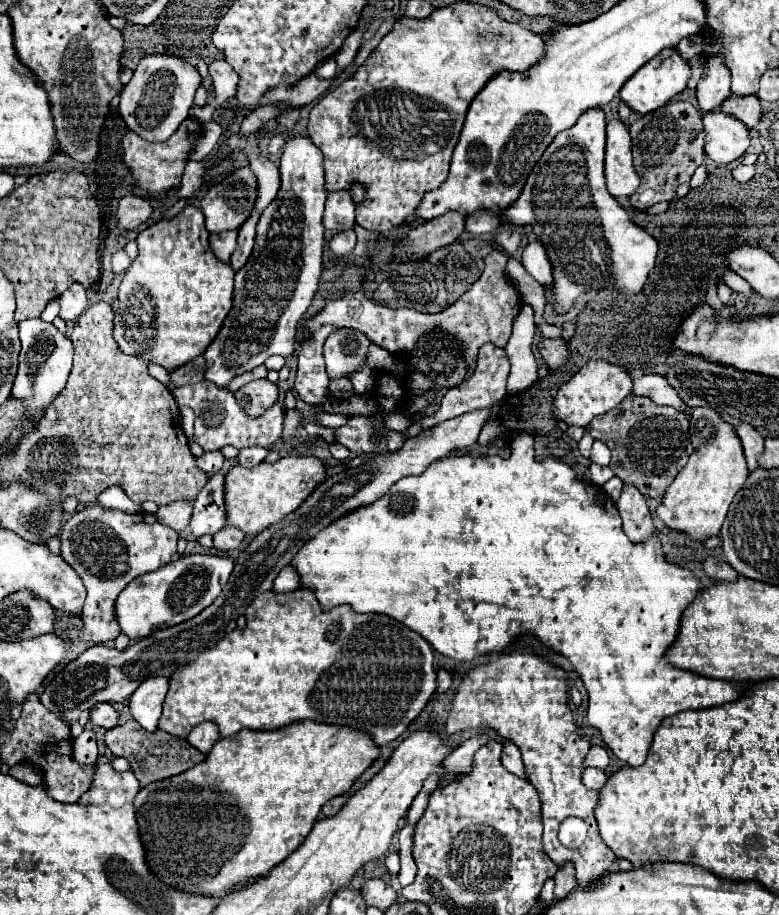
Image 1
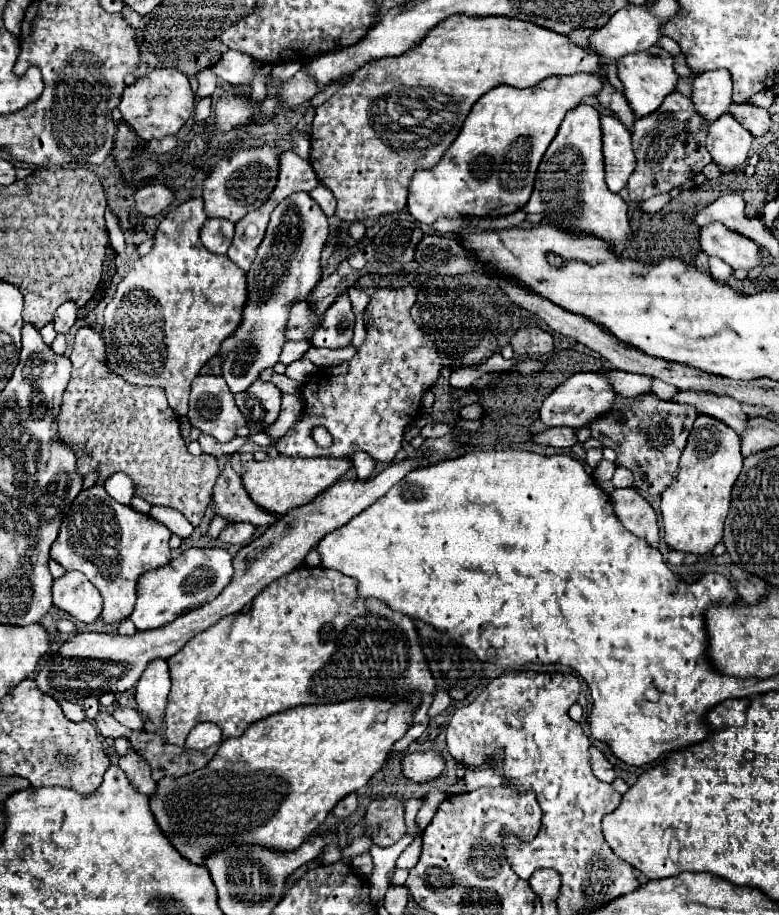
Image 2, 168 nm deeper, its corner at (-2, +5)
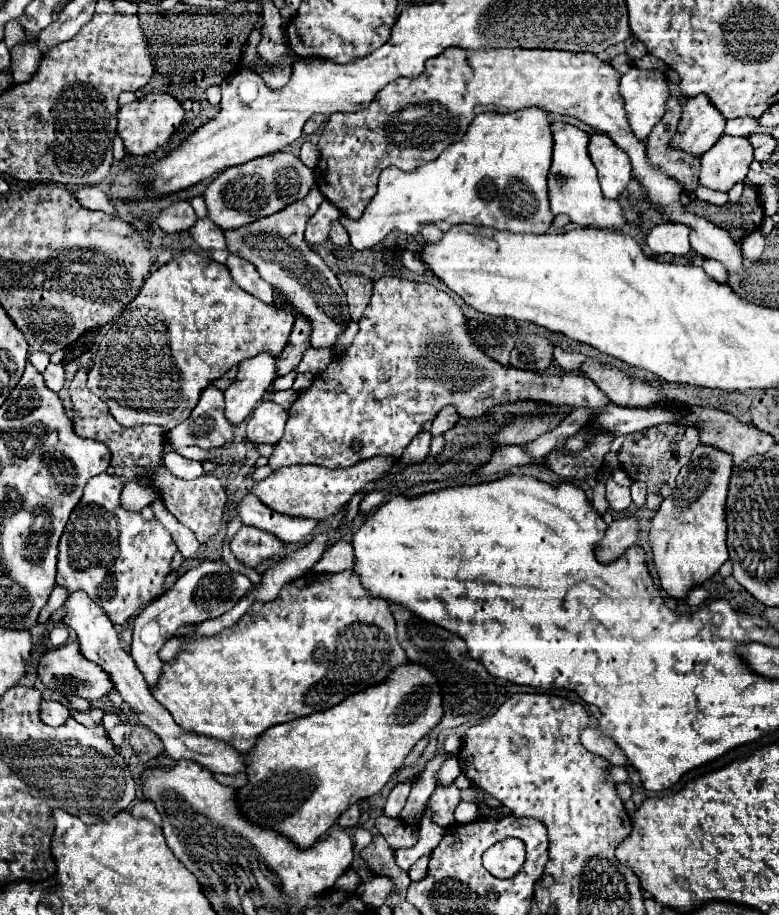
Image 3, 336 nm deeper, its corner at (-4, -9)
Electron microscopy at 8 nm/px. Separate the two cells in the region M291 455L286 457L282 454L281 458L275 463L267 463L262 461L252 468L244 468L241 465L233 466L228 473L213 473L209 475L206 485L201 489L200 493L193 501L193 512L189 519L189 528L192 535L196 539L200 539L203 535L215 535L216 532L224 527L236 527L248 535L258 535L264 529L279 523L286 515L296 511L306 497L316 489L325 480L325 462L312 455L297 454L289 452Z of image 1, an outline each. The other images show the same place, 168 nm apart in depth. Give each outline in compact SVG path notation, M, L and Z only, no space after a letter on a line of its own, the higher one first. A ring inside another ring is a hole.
M289 452L291 455L286 457L282 454L281 458L275 463L262 461L252 468L244 468L241 465L233 466L226 473L224 481L224 504L225 504L225 527L236 527L248 535L258 535L264 529L279 523L286 515L296 511L306 497L325 480L325 462L312 455L297 454Z
M222 473L209 475L206 485L193 501L189 528L196 539L203 535L213 536L225 527L224 481Z

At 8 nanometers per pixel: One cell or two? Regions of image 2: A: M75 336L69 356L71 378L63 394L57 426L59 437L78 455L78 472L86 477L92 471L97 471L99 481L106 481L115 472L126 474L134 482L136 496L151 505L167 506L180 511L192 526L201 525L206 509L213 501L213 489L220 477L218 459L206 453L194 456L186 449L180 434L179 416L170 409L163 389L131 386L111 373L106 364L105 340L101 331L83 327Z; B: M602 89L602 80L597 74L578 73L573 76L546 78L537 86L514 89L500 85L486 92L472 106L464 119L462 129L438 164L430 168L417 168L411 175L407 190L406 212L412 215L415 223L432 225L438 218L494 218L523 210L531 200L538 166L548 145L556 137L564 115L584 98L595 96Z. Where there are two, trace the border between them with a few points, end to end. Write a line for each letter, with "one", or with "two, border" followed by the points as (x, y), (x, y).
A: one
B: one

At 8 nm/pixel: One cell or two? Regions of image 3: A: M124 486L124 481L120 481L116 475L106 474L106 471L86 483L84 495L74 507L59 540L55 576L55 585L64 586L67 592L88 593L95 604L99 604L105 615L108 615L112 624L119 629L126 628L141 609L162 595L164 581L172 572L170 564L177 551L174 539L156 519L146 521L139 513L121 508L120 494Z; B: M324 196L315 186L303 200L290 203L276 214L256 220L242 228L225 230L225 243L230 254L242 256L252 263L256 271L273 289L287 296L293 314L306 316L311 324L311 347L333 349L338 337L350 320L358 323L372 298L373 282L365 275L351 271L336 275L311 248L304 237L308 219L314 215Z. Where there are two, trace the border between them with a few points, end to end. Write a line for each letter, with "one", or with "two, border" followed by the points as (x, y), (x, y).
A: one
B: two, border (337, 275), (337, 280), (346, 297), (351, 319)

